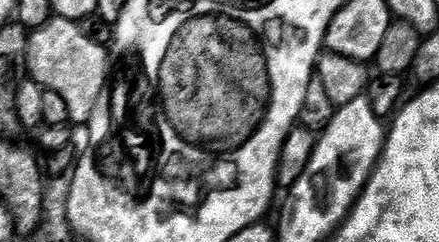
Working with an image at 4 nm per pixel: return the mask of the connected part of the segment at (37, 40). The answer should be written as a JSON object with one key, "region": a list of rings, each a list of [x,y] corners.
{"region":[[[53,18],[46,26],[35,29],[28,38],[28,63],[26,72],[31,79],[40,84],[44,92],[59,94],[66,102],[69,121],[74,125],[87,125],[94,114],[94,106],[98,106],[98,98],[110,84],[110,52],[96,40],[91,40],[83,32],[81,25],[75,20]]]}

